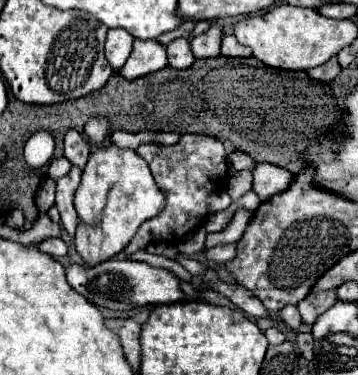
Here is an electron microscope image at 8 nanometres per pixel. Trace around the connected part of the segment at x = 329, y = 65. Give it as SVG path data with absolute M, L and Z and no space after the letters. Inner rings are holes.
M330 58L326 64L312 68L312 70L308 72L308 76L314 78L314 80L318 80L318 82L332 82L332 80L340 74L340 70L342 70L342 68L340 68L338 60L336 60L336 58Z

